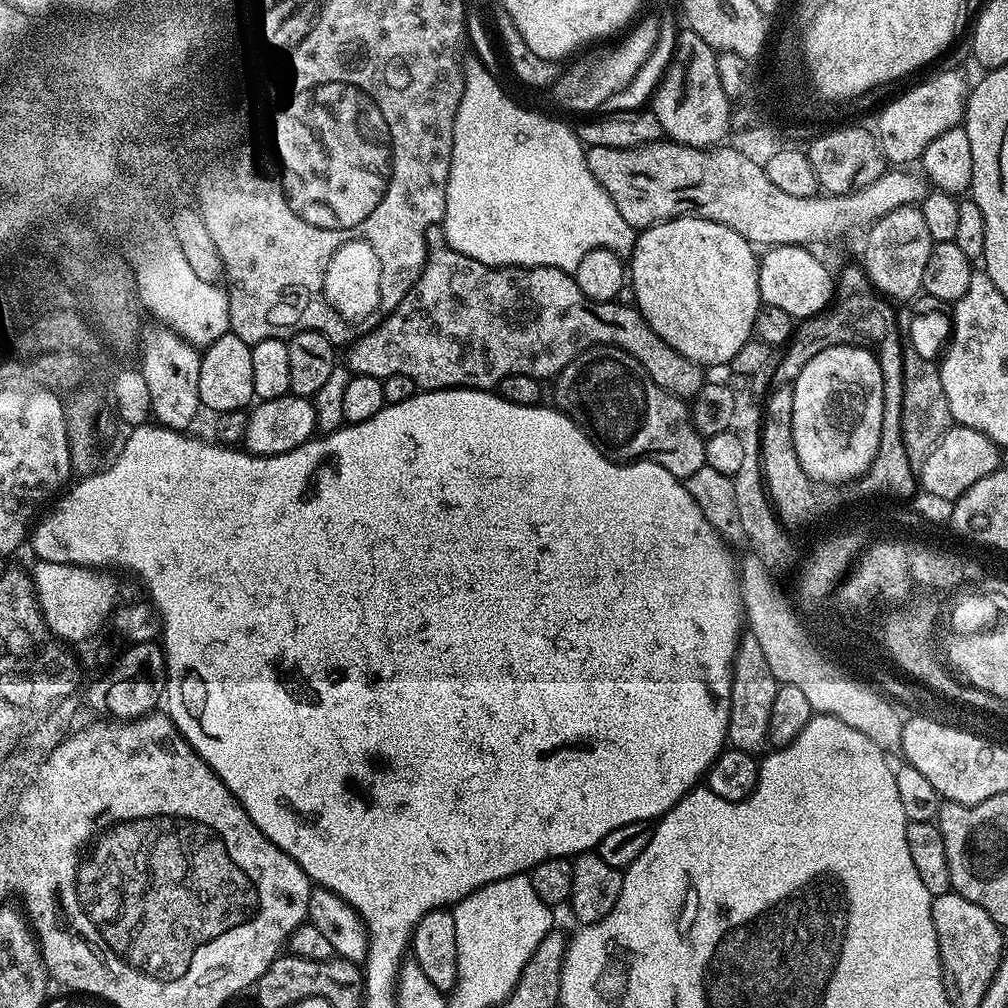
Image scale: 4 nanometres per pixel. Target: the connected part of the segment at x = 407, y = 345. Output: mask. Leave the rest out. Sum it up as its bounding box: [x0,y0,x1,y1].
[346,242,706,397]

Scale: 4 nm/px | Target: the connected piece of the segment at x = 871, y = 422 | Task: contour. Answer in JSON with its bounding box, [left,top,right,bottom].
[791,345,886,486]

